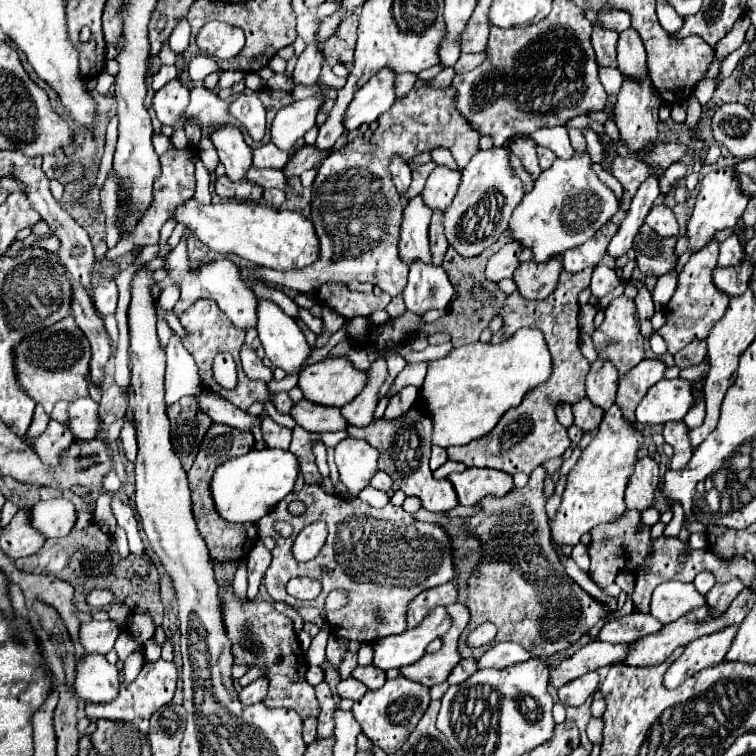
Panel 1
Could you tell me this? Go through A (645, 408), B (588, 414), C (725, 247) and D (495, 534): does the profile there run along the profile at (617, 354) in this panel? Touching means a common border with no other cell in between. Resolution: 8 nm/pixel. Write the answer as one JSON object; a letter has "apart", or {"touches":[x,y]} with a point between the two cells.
{"A":"apart","B":"apart","C":"apart","D":"apart"}

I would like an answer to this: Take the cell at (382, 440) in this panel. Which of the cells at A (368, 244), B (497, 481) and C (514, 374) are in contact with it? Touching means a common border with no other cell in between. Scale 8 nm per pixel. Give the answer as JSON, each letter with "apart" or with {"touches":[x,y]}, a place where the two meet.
{"A":"apart","B":{"touches":[453,489]},"C":{"touches":[430,418]}}

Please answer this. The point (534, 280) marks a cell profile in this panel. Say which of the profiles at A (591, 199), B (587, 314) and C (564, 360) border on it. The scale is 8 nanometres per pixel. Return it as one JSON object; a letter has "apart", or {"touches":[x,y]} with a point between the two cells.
{"A":{"touches":[547,260]},"B":"apart","C":{"touches":[543,298]}}

